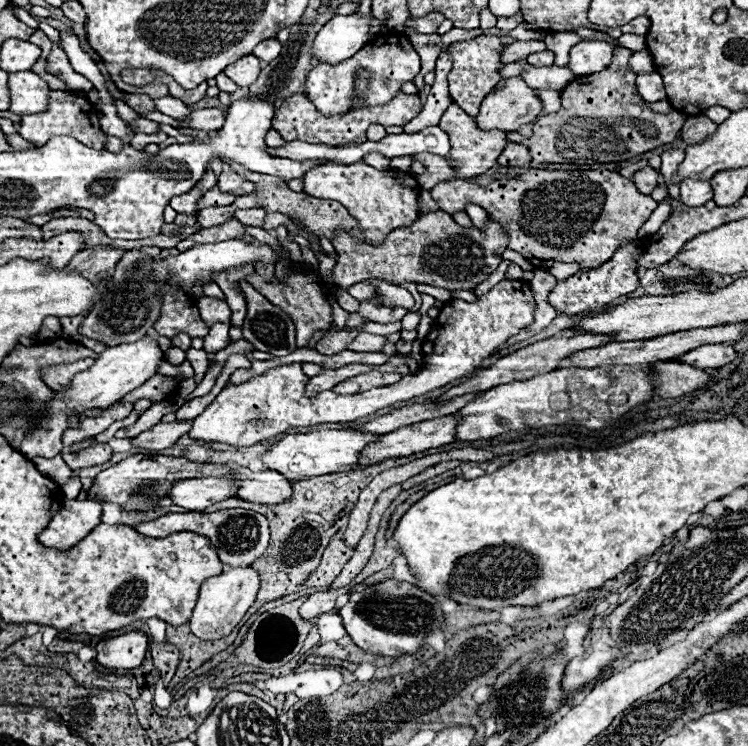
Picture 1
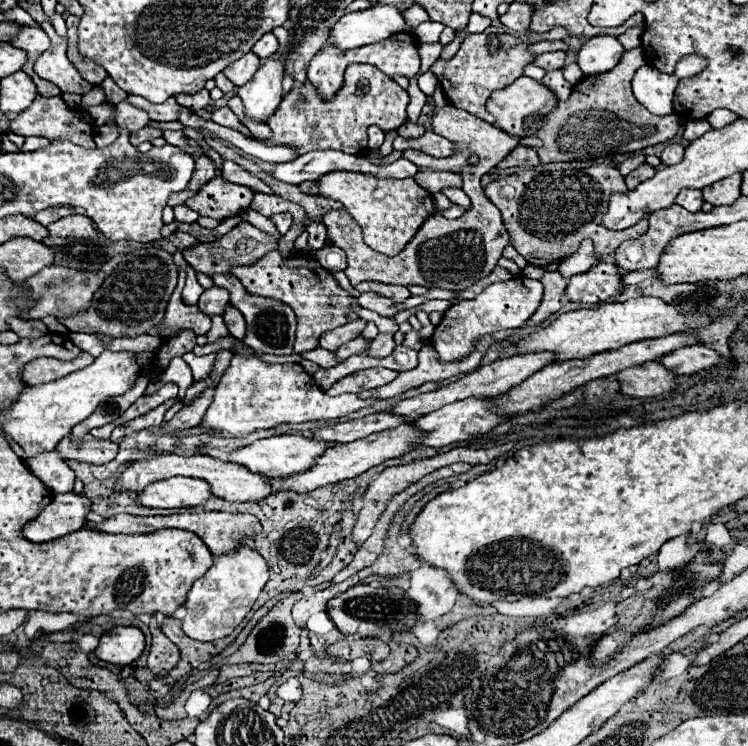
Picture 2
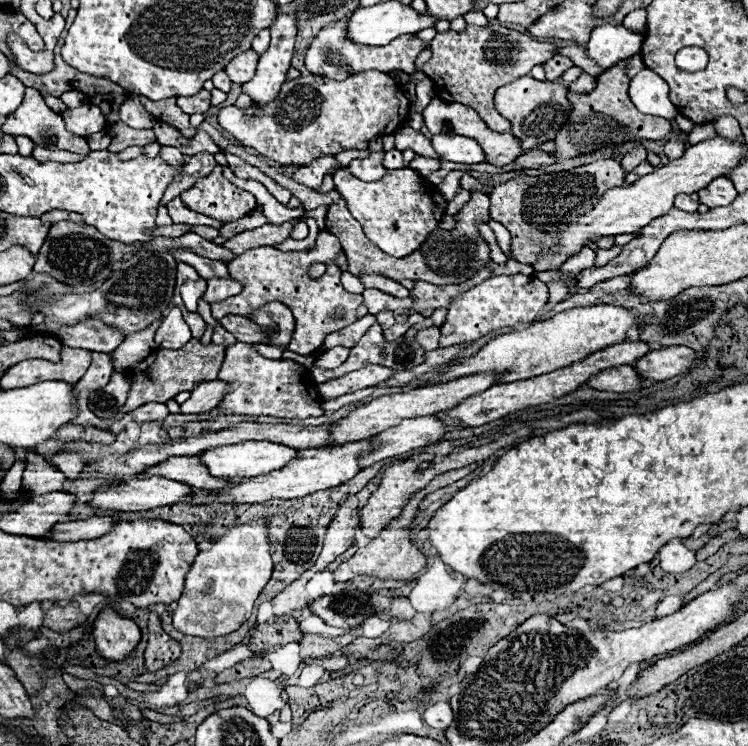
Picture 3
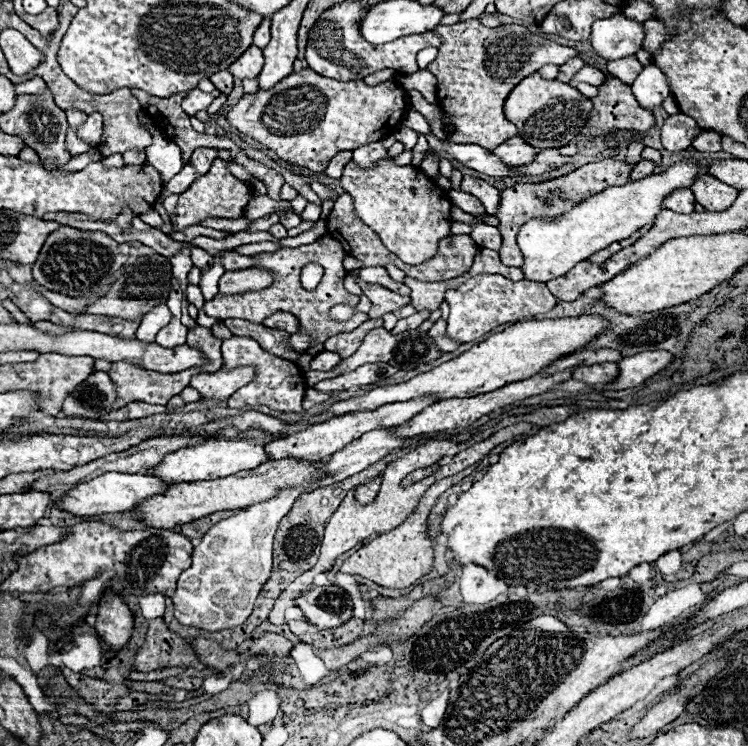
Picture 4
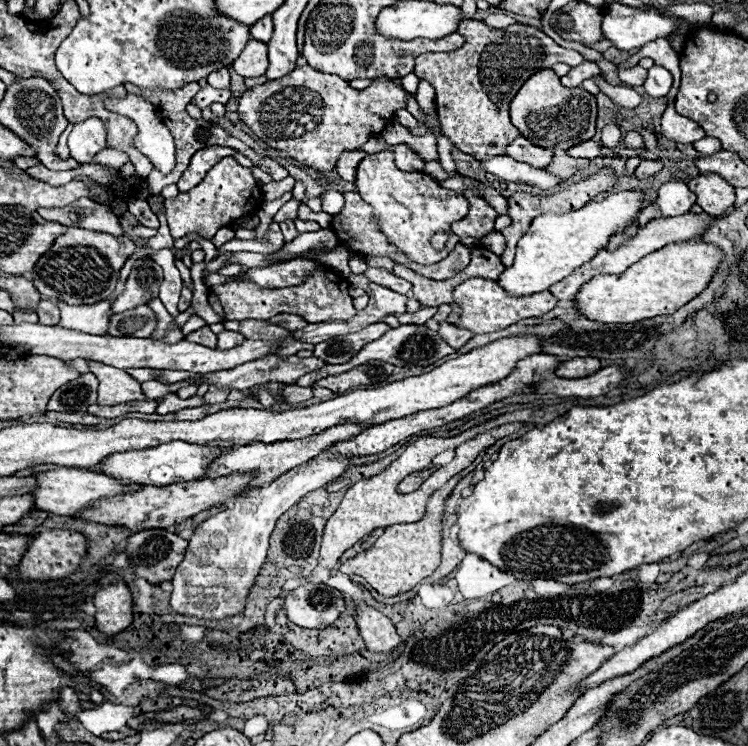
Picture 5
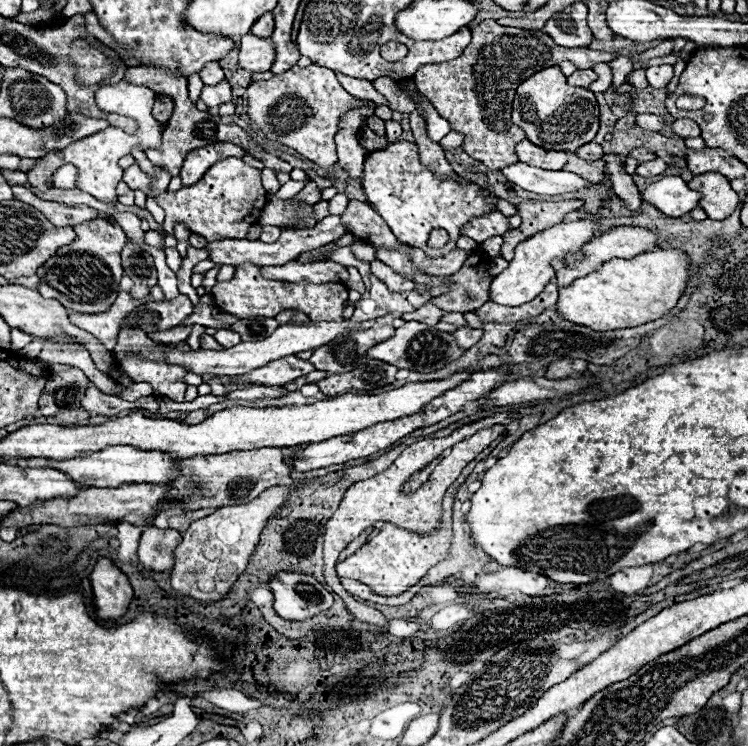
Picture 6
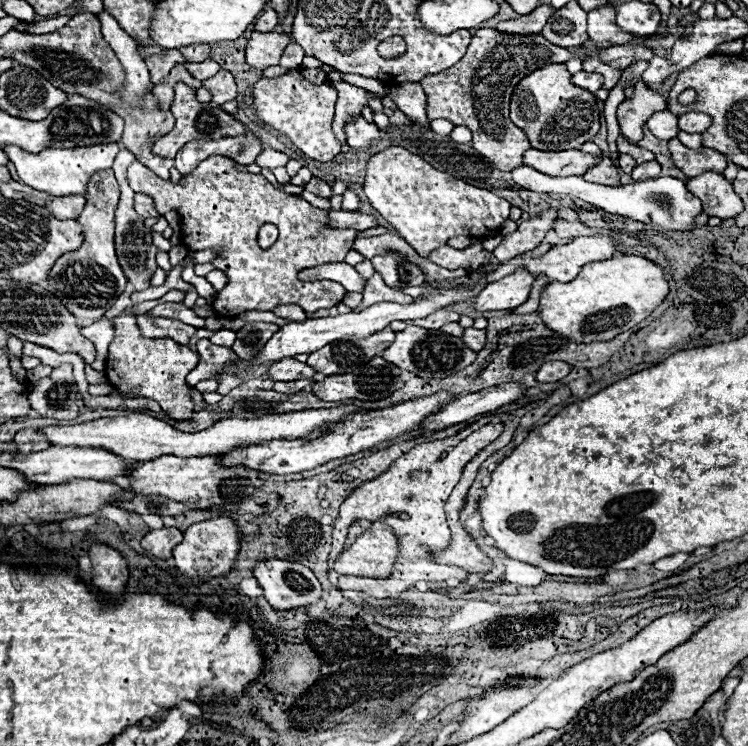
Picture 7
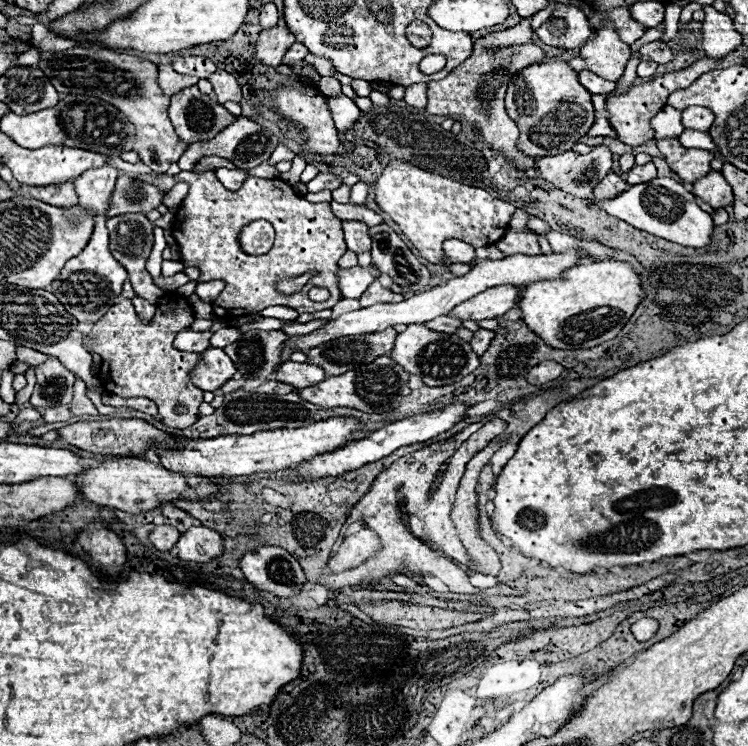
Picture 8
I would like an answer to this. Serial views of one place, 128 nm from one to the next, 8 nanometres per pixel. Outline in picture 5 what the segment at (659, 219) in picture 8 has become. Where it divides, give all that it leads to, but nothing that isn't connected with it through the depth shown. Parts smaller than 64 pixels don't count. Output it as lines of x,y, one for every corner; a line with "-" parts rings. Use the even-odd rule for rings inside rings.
496,156
492,160
482,162
482,166
490,174
498,176
500,180
528,184
528,186
538,186
540,190
554,190
556,186
562,184
562,178
560,176
554,176
554,174
548,174
546,170
532,168
528,164
516,162
516,160
508,158
508,156
-
664,182
655,203
660,206
664,216
680,216
690,212
690,208
696,204
696,196
684,182

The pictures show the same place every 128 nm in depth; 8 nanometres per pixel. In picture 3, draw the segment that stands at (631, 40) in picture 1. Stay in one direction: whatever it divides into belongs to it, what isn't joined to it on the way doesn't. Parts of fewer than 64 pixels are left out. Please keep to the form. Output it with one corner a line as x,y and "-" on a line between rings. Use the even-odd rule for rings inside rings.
634,10
634,12
630,12
630,14
624,18
622,24
626,24
628,30
638,32
640,28
646,26
646,12
644,12
644,10

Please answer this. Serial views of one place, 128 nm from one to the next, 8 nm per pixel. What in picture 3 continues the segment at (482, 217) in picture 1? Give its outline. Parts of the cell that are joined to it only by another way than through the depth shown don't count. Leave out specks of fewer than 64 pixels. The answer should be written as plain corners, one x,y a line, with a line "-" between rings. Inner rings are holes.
452,170
452,172
442,180
442,184
438,186
438,190
442,192
442,196
444,196
446,200
452,200
452,198
456,196
456,190
458,190
458,186
460,186
462,174
464,174
464,172
460,172
460,170

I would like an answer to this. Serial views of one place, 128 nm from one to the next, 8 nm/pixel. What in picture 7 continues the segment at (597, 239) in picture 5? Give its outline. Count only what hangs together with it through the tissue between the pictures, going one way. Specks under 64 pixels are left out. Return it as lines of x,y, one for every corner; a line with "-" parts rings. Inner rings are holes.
518,270
510,276
504,276
502,280
488,284
472,300
474,310
478,314
494,312
494,310
514,310
528,300
532,282
534,282
534,278
526,270

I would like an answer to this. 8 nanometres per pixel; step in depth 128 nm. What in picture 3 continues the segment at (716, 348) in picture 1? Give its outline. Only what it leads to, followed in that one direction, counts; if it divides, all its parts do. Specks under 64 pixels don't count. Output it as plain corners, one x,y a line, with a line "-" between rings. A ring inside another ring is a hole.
660,348
652,350
632,366
642,376
642,380
668,380
684,372
696,358
696,352
690,348

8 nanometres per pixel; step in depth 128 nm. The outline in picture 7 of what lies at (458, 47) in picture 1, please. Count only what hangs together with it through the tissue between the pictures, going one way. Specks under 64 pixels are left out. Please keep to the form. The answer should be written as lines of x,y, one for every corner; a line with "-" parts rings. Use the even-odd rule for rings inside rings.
482,28
472,36
464,58
434,76
426,76
420,84
428,96
428,118
446,118
456,126
466,126
472,132
472,146
486,156
496,168
512,172
522,164
522,152
530,148
524,132
508,118
508,104
514,86
530,72
546,64
564,64
576,58
574,52
550,44
540,34
502,34
494,28
-
624,44
624,46
610,46
606,48
600,58
606,64
612,64
614,68
624,70
636,60
650,60
654,56
654,50
648,48
646,44

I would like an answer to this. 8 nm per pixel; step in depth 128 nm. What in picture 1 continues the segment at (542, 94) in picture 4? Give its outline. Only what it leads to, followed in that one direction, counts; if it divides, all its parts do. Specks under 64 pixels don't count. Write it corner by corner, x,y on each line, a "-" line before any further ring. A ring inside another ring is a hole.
520,76
502,80
480,104
480,114
476,116
476,122
484,130
504,130
504,132
516,132
520,126
534,122
542,112
542,100
538,98
536,90
530,88

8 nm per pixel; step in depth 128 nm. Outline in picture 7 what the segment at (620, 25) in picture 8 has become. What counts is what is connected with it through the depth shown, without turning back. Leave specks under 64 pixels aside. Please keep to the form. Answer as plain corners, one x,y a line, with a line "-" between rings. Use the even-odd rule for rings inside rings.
596,8
588,12
588,34
594,42
610,42
610,44
628,44
634,36
630,32
622,32
618,24
614,24
614,8

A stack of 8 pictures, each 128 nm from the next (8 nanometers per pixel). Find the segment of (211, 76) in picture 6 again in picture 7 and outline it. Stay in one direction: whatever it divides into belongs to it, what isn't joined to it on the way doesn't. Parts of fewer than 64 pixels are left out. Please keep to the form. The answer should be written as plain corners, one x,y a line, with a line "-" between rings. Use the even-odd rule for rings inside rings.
202,60
202,64
184,64
184,66
198,80
206,80
220,70
220,66
214,60

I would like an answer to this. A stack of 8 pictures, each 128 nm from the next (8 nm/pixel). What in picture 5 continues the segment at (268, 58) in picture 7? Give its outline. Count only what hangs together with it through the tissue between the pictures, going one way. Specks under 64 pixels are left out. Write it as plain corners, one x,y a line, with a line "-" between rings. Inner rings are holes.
250,40
238,60
234,60
234,70
244,78
256,78
266,74
268,68
268,48
260,40

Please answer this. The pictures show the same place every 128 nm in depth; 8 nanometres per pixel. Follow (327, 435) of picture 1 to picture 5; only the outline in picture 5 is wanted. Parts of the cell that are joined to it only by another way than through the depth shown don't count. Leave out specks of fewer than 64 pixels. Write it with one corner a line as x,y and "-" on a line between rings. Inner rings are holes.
170,442
170,444
162,444
162,446
156,446
156,448
144,448
144,450
126,450
126,452
112,452
110,456
106,456
104,460
100,460
100,464
96,466
96,468
90,468
90,470
96,470
96,472
106,472
106,476
110,476
110,478
114,478
114,480
122,480
124,484
148,484
148,486
170,486
170,484
176,484
176,482
188,482
188,480
198,480
202,474
204,474
204,470
206,470
206,466
216,458
216,456
220,456
224,450
222,448
206,448
206,446
196,446
196,444
188,444
188,442

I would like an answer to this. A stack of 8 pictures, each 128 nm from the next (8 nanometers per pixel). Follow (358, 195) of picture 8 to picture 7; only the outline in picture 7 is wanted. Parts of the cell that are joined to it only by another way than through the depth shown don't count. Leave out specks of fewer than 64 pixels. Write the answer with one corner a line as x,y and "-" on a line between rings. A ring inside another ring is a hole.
346,190
342,196
344,196
342,210
358,210
360,208
360,196
358,194
354,194
352,190

